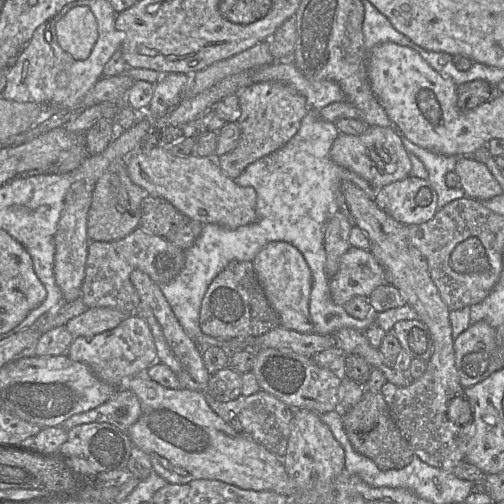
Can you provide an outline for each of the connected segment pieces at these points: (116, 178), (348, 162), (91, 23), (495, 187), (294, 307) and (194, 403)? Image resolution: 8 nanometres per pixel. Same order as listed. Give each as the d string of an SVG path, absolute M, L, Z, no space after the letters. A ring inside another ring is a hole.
M127 158L114 160L96 181L88 211L87 236L90 241L120 240L139 228L142 203L149 193L135 184L127 170Z
M370 126L360 135L340 132L332 144L330 157L337 165L364 178L375 190L404 179L412 169L408 152L391 127Z
M75 7L57 22L56 34L65 52L76 60L85 60L98 39L98 23L89 7Z
M470 156L459 157L454 171L460 179L460 186L465 192L465 197L482 201L503 192L487 166Z
M273 241L257 253L252 263L257 279L267 301L278 316L280 325L300 333L314 332L309 312L312 275L302 253L287 242Z
M146 372L129 378L121 388L136 394L142 410L127 435L134 446L149 456L153 470L168 483L220 480L245 490L274 491L290 500L296 495L283 458L226 423L210 407L206 393L164 387L147 377Z

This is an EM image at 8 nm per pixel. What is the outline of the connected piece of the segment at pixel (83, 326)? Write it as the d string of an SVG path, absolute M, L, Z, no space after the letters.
M92 307L73 317L66 323L68 331L75 337L91 337L118 326L127 316L106 307Z

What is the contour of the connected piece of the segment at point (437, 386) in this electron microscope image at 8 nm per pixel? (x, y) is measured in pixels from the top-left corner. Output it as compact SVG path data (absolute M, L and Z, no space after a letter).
M350 182L341 185L345 200L345 211L353 224L362 229L369 239L369 251L384 271L386 283L395 286L405 297L429 329L433 340L433 351L427 361L423 375L406 387L387 381L381 393L389 407L391 416L415 454L426 464L452 470L460 461L466 460L465 431L448 416L452 399L464 397L455 367L454 338L449 320L450 310L441 299L435 286L426 259L411 242L408 227L378 207L366 194Z

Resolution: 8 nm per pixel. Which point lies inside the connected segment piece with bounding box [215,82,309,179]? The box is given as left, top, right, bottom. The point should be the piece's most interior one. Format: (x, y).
(271, 112)

